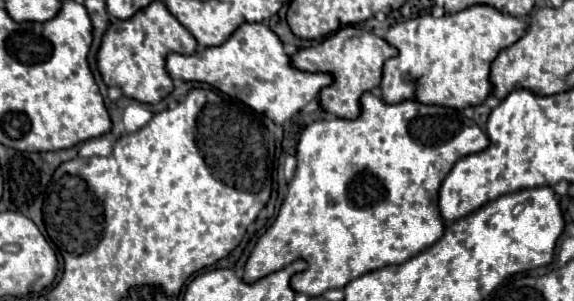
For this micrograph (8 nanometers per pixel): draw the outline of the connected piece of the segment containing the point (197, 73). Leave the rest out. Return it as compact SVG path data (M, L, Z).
M241 24L231 38L221 46L199 48L191 56L169 54L167 72L173 80L203 82L227 96L243 100L255 112L271 118L275 124L283 124L303 110L319 92L333 84L331 74L323 72L301 72L291 66L291 58L285 54L279 36L267 24Z

